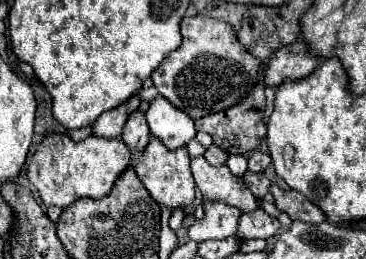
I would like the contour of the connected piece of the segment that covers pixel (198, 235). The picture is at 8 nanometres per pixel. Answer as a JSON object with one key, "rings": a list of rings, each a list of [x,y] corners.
{"rings":[[[202,197],[204,213],[202,221],[196,221],[188,235],[194,241],[206,241],[206,239],[226,239],[230,235],[236,235],[236,219],[240,217],[240,211],[236,207],[230,207],[220,201],[210,201]]]}

